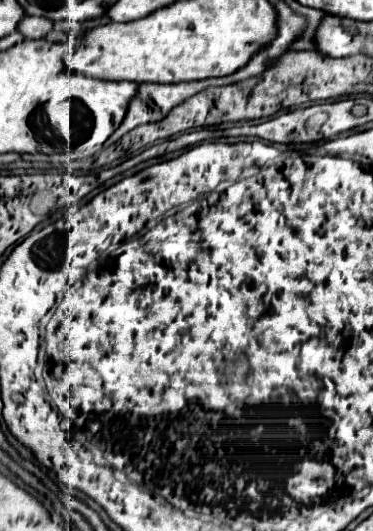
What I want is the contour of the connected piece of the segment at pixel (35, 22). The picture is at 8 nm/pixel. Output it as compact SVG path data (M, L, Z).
M25 16L17 28L25 38L45 38L53 30L53 22L47 18L37 16Z

